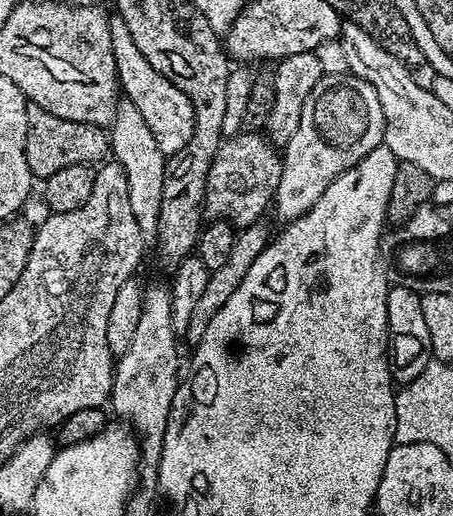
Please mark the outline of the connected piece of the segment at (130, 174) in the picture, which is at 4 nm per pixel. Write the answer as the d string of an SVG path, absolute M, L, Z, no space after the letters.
M124 98L118 99L117 113L113 116L113 123L108 125L107 135L112 159L121 164L123 172L127 174L127 198L131 202L131 214L135 214L135 222L139 222L139 230L144 236L156 237L159 202L163 199L165 152L159 150L159 142L155 142L143 114L139 114L135 105Z

